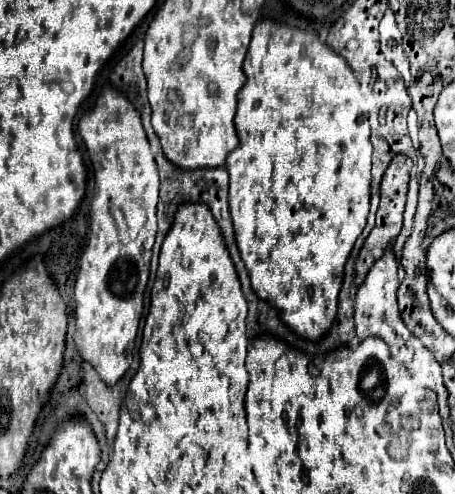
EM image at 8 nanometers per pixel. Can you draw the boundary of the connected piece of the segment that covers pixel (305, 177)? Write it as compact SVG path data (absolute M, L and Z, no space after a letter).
M260 19L254 25L252 33L252 43L246 53L244 61L244 75L246 75L246 85L242 87L238 95L238 113L236 113L236 131L240 139L240 147L234 149L228 159L226 159L226 169L230 173L230 213L234 221L234 231L236 231L236 245L240 249L240 257L248 269L250 281L254 291L278 307L282 311L284 321L304 339L320 339L324 331L330 329L336 311L338 311L338 291L344 279L344 265L346 259L362 233L368 217L368 207L370 207L370 155L372 155L372 143L370 143L370 125L368 125L368 113L366 113L366 103L364 95L360 91L360 83L356 75L352 73L350 65L342 55L338 55L330 45L322 43L314 31L304 31L298 27L290 27L286 23L270 21L270 19Z

